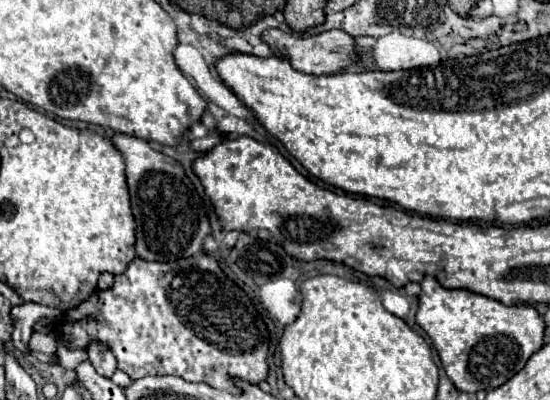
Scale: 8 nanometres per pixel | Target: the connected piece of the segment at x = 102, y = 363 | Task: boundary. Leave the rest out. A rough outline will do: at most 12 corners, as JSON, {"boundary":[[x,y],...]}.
{"boundary":[[93,341],[89,361],[99,375],[111,377],[117,363],[107,345]]}

